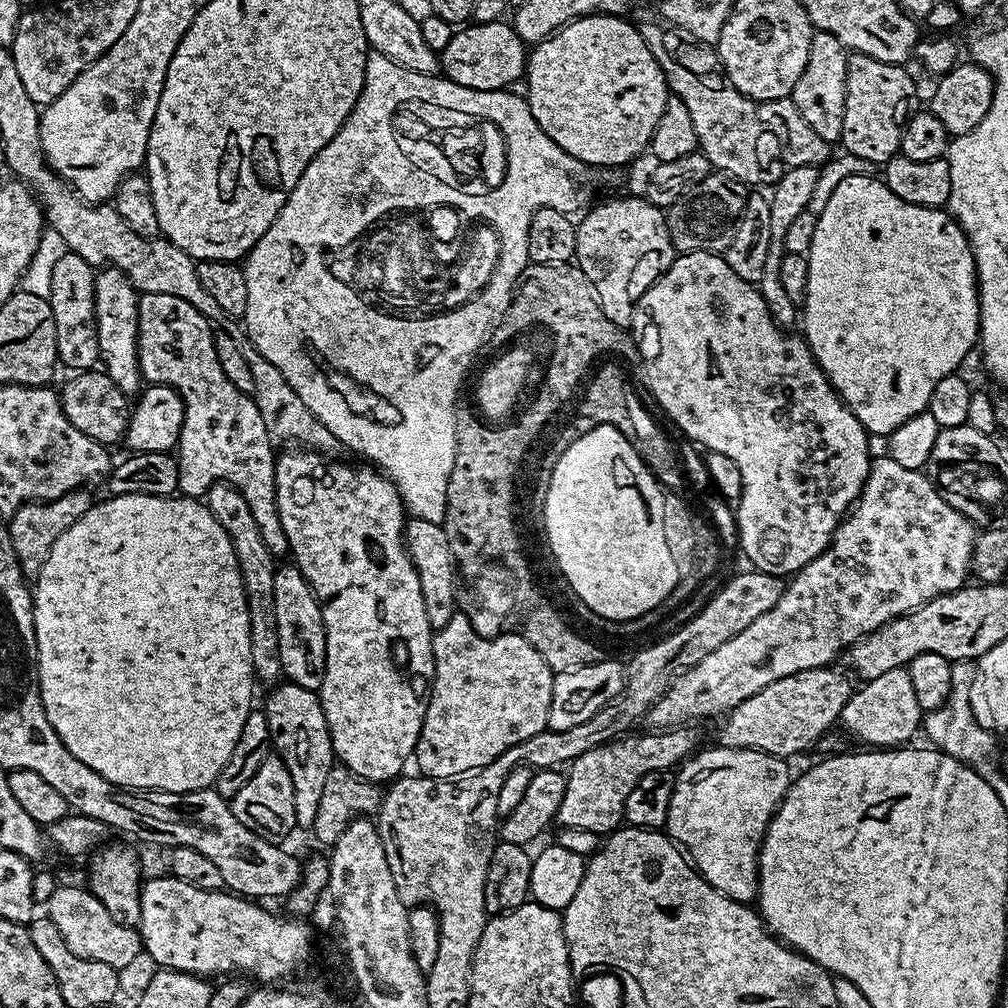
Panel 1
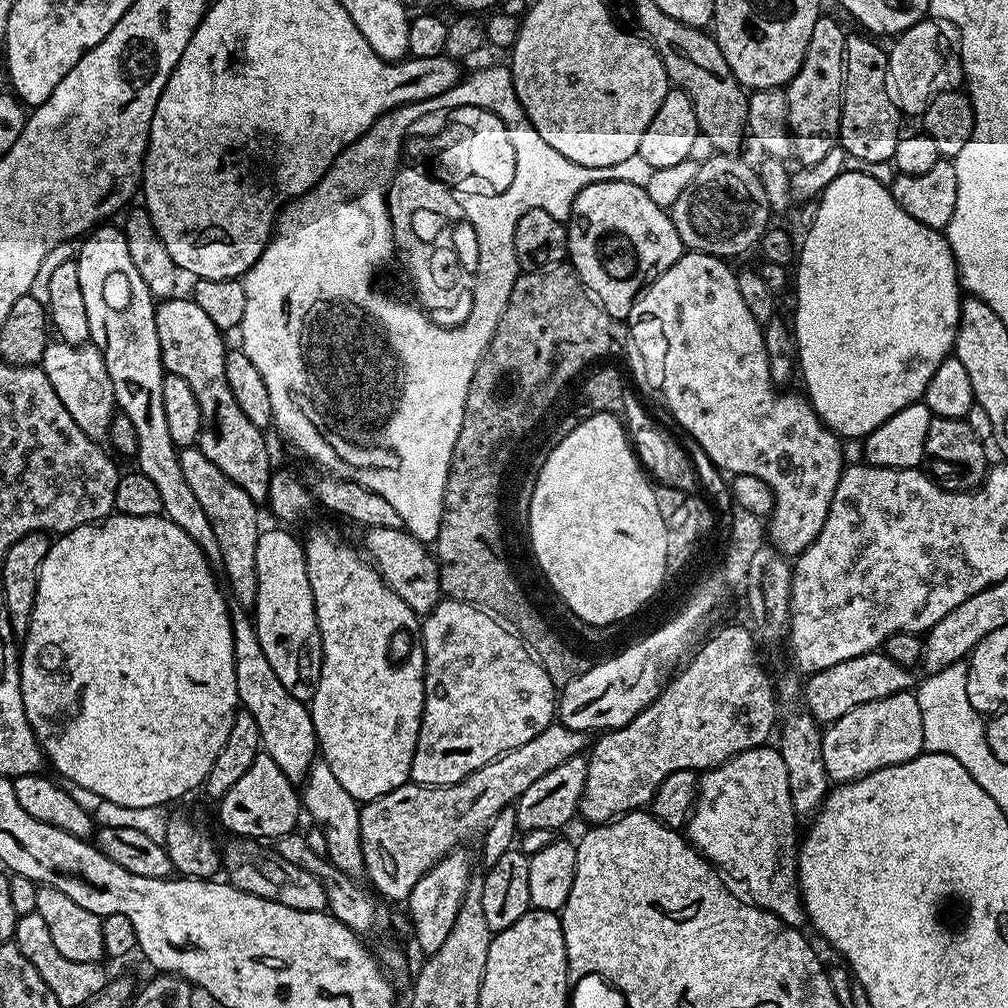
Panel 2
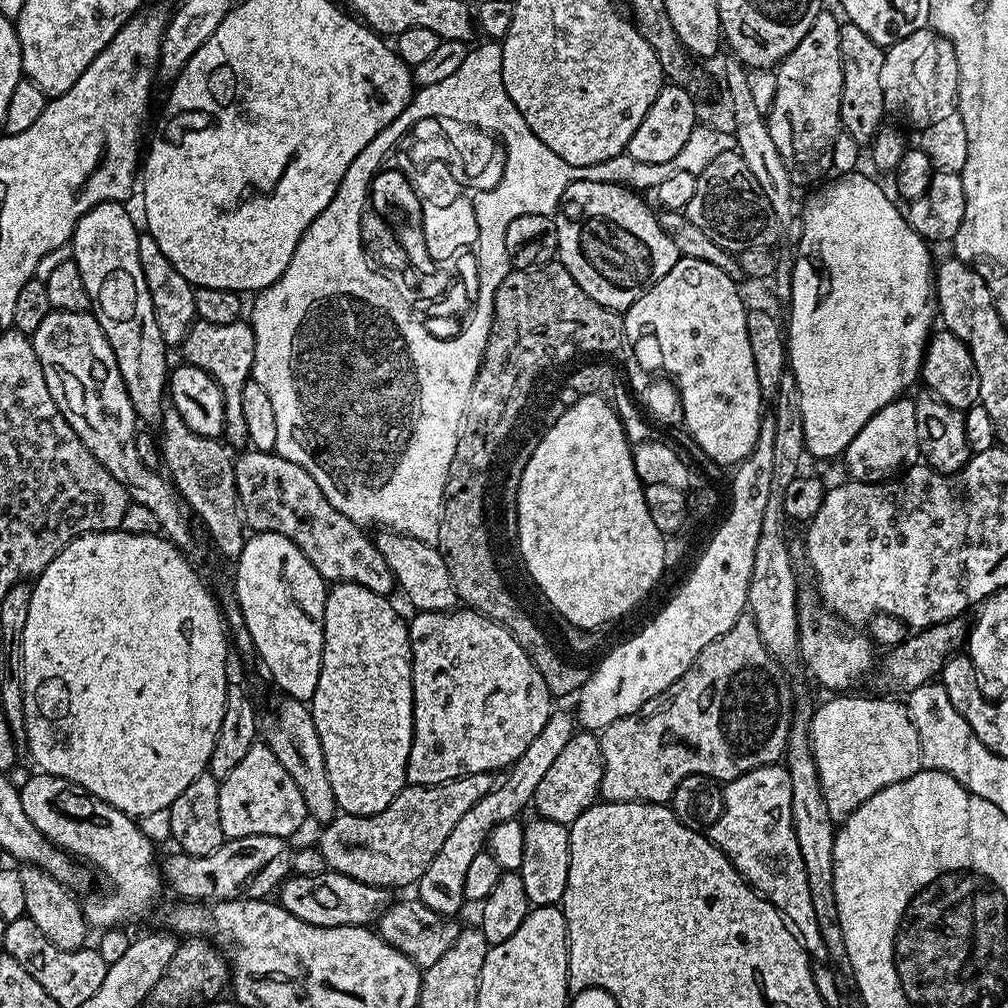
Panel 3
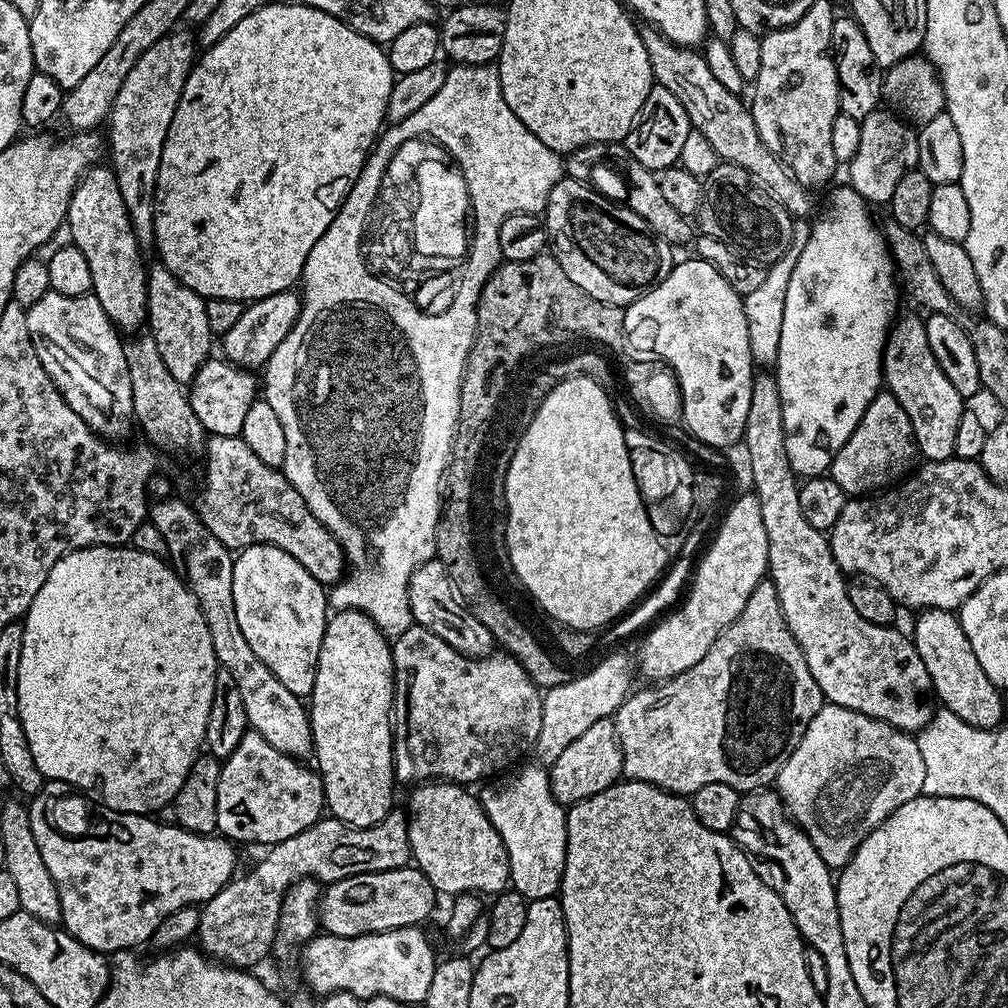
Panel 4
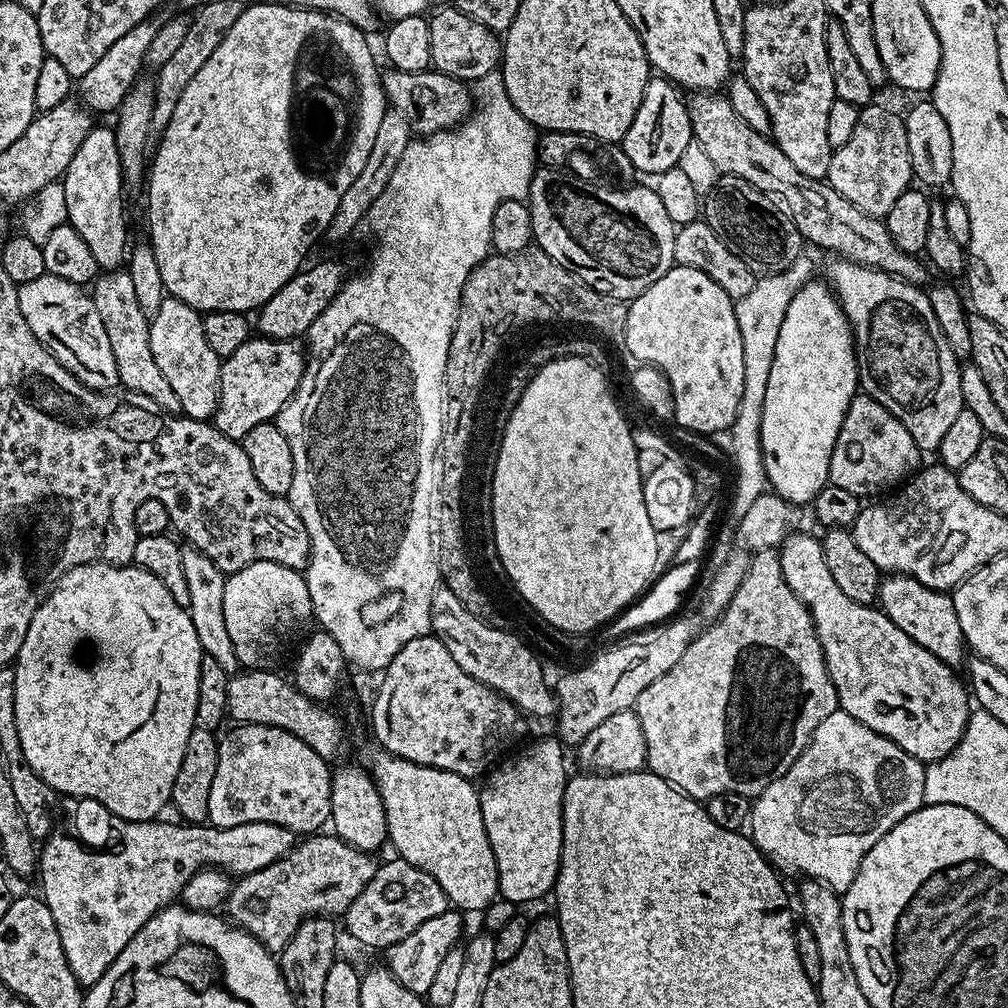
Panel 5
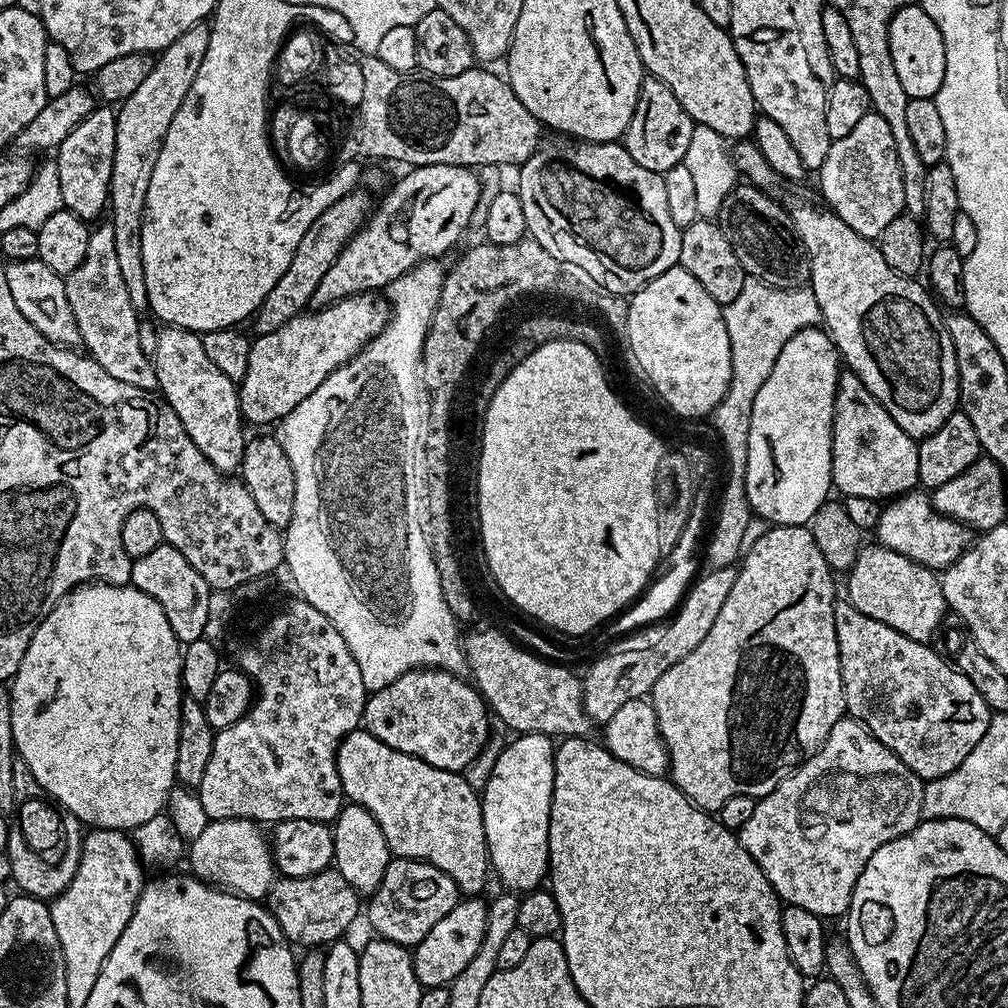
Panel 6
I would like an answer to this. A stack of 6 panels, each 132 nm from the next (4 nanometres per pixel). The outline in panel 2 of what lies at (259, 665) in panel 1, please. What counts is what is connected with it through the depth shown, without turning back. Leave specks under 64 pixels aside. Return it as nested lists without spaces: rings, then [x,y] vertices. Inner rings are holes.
[[[199,447],[179,449],[182,474],[186,474],[186,486],[202,502],[202,510],[206,510],[206,518],[210,518],[210,526],[214,530],[214,538],[218,538],[218,546],[222,550],[220,564],[228,578],[228,586],[236,598],[235,603],[241,608],[255,609],[258,594],[258,566],[256,551],[258,538],[262,531],[260,516],[256,513],[258,504],[250,498],[246,490],[238,487],[234,481],[206,458]]]

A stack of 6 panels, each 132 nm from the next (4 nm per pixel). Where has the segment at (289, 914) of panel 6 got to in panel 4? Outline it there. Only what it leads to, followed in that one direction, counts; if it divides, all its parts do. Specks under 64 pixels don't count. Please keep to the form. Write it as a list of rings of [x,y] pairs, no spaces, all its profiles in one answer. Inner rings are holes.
[[[393,810],[386,818],[382,818],[382,822],[369,828],[352,828],[349,824],[344,824],[335,818],[321,818],[306,830],[302,830],[302,834],[271,845],[265,852],[268,853],[245,876],[240,874],[229,880],[225,888],[218,890],[214,898],[205,900],[200,908],[200,925],[195,934],[198,947],[205,956],[213,961],[227,964],[229,968],[252,970],[255,969],[255,964],[269,959],[278,930],[278,910],[282,906],[282,898],[290,885],[298,882],[302,877],[312,876],[321,882],[331,882],[347,876],[357,876],[363,872],[381,872],[405,867],[412,860],[408,817],[403,811]]]

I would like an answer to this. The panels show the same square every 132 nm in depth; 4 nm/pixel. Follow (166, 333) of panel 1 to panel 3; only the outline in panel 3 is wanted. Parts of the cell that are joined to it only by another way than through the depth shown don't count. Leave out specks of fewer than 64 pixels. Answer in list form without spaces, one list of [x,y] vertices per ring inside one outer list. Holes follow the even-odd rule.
[[[197,319],[186,334],[182,351],[184,351],[183,359],[187,363],[206,370],[206,374],[210,374],[210,378],[214,378],[214,382],[218,382],[218,386],[224,391],[223,439],[233,449],[243,449],[248,444],[248,435],[246,418],[243,416],[242,386],[246,386],[246,382],[250,379],[254,362],[254,330],[251,323],[238,319],[226,326],[214,326],[210,322]]]

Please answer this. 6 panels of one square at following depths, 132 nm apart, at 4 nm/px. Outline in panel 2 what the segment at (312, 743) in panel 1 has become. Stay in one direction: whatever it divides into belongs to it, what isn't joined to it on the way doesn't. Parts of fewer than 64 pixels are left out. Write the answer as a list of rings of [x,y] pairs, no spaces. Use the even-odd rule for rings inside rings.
[[[236,606],[231,609],[230,615],[234,638],[234,670],[243,711],[254,714],[254,722],[258,722],[260,731],[260,742],[267,756],[278,762],[282,774],[286,774],[293,785],[303,785],[308,779],[308,772],[318,760],[316,731],[309,705],[294,698],[294,694],[290,694],[290,690],[278,682],[278,674],[270,670],[270,662],[266,662],[266,654],[262,654],[249,609]]]

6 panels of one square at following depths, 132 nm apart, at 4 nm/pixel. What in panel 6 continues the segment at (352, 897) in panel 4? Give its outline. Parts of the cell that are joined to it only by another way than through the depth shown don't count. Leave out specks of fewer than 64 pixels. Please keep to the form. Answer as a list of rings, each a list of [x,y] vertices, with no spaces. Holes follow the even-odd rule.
[[[392,858],[388,861],[388,869],[382,882],[371,893],[366,904],[368,924],[375,935],[382,940],[401,944],[403,948],[411,949],[420,944],[430,930],[434,930],[437,922],[442,922],[450,910],[461,899],[462,893],[456,883],[442,870],[424,860],[406,860]]]

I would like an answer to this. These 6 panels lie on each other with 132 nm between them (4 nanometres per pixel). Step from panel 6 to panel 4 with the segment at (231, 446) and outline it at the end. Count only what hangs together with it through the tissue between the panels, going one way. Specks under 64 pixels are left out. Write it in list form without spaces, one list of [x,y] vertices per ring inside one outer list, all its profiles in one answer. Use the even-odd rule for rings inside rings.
[[[163,262],[147,269],[148,306],[146,309],[146,328],[158,342],[158,354],[166,362],[166,370],[179,384],[189,385],[198,370],[209,359],[214,343],[210,322],[206,322],[205,297],[200,296],[190,286],[186,286]]]

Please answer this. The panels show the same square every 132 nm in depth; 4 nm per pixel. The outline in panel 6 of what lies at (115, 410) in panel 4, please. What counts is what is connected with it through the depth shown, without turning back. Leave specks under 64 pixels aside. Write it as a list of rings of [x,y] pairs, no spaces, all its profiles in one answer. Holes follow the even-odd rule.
[[[40,259],[14,260],[3,265],[6,270],[6,286],[10,286],[10,294],[18,310],[22,310],[22,318],[34,326],[41,334],[61,346],[76,346],[81,343],[80,331],[76,325],[74,314],[70,310],[70,302],[66,298],[65,277],[58,275],[50,266]]]

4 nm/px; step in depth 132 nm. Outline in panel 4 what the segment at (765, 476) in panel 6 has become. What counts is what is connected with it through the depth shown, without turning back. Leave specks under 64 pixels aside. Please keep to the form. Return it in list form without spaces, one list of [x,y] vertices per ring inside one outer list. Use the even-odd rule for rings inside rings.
[[[850,186],[843,187],[831,189],[833,192],[828,200],[828,209],[814,220],[810,238],[806,238],[806,246],[802,246],[802,254],[798,254],[798,262],[794,262],[794,274],[790,274],[790,286],[786,286],[786,310],[782,314],[782,342],[778,342],[778,354],[774,365],[778,394],[782,398],[782,426],[786,434],[786,454],[790,458],[790,466],[800,478],[823,476],[831,469],[832,459],[838,454],[838,450],[842,450],[842,446],[846,446],[846,438],[854,434],[854,426],[862,422],[862,414],[866,414],[866,406],[870,406],[872,399],[882,391],[884,344],[888,341],[889,331],[897,315],[896,299],[901,299],[902,296],[892,253],[888,250],[883,231],[877,225],[876,228],[872,225],[872,216],[868,213],[870,211],[868,201]]]

